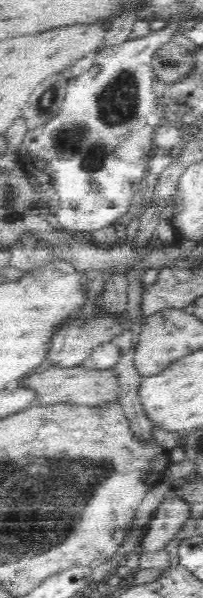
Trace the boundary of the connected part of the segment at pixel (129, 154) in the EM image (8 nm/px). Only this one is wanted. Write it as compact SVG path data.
M172 21L161 31L150 32L146 36L138 38L138 40L129 40L103 50L96 56L93 65L88 71L76 77L70 77L64 100L62 100L62 104L60 104L60 108L58 108L56 114L48 119L48 122L32 126L25 135L22 145L18 148L17 153L20 158L18 160L18 170L24 174L28 172L32 176L32 178L28 177L30 180L34 180L34 184L32 185L38 189L38 192L45 199L47 203L46 208L55 215L58 222L60 222L60 226L63 226L62 228L69 230L71 233L76 234L76 232L81 231L92 232L104 228L104 226L114 225L118 218L128 212L132 199L136 198L136 192L139 192L140 188L144 187L149 170L149 158L155 153L155 149L152 146L153 133L155 132L155 128L164 121L162 105L154 89L156 78L150 71L149 63L151 62L151 57L154 56L154 53L160 46L174 40L176 35L173 35L173 33L177 30L177 24L178 22Z

